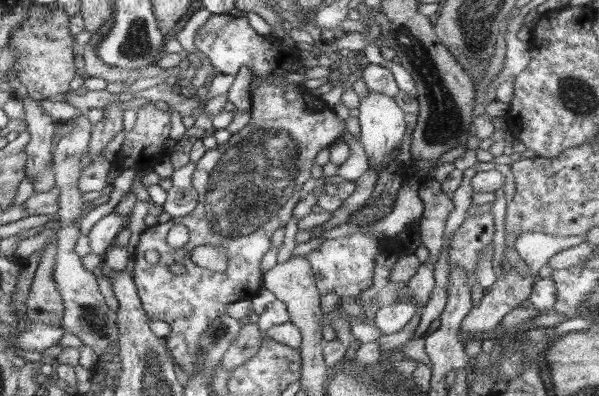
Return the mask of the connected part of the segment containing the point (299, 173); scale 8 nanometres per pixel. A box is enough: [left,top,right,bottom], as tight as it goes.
[132,17,345,379]

